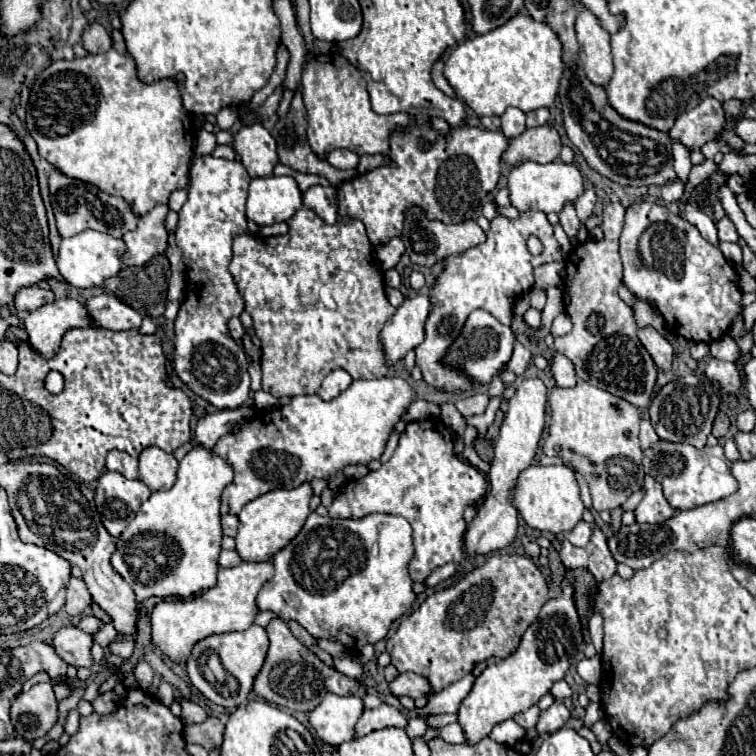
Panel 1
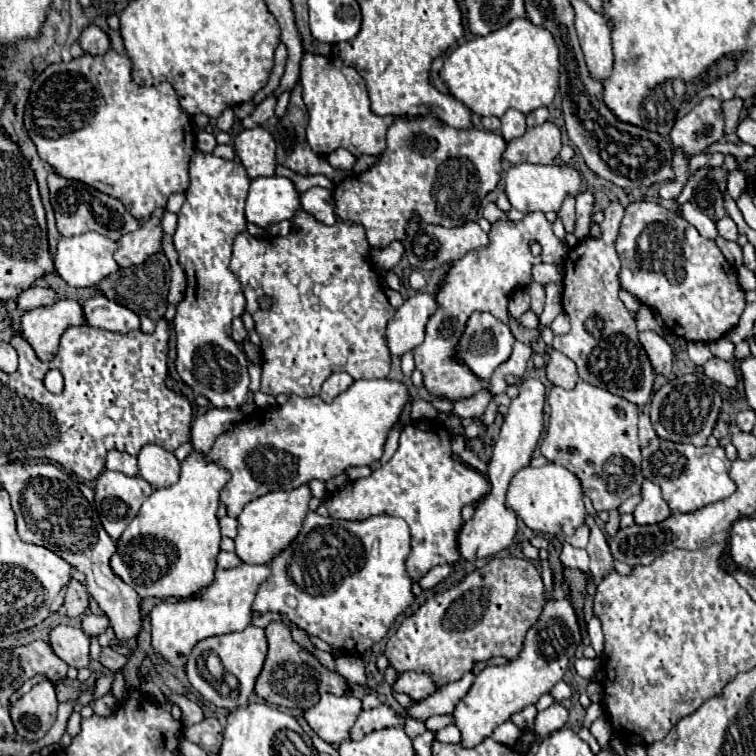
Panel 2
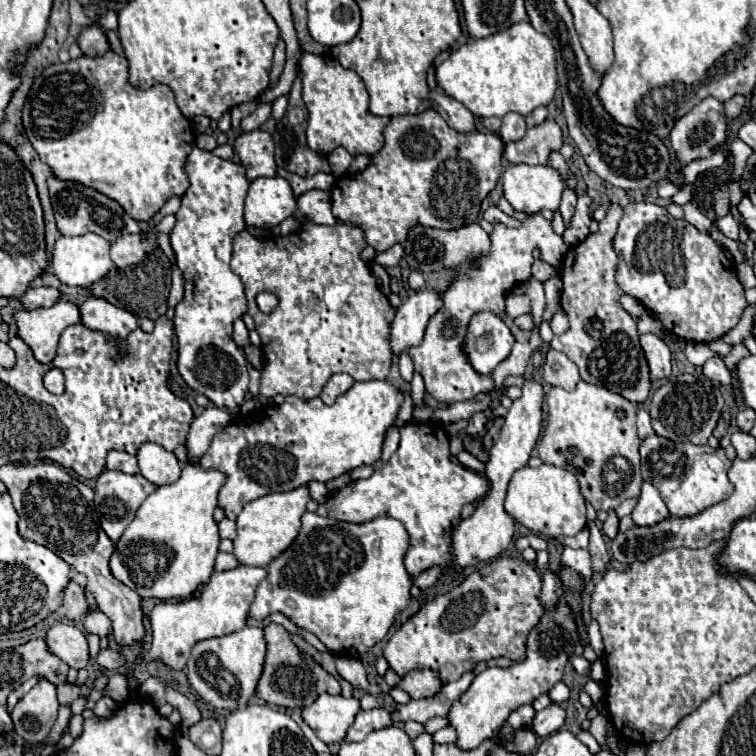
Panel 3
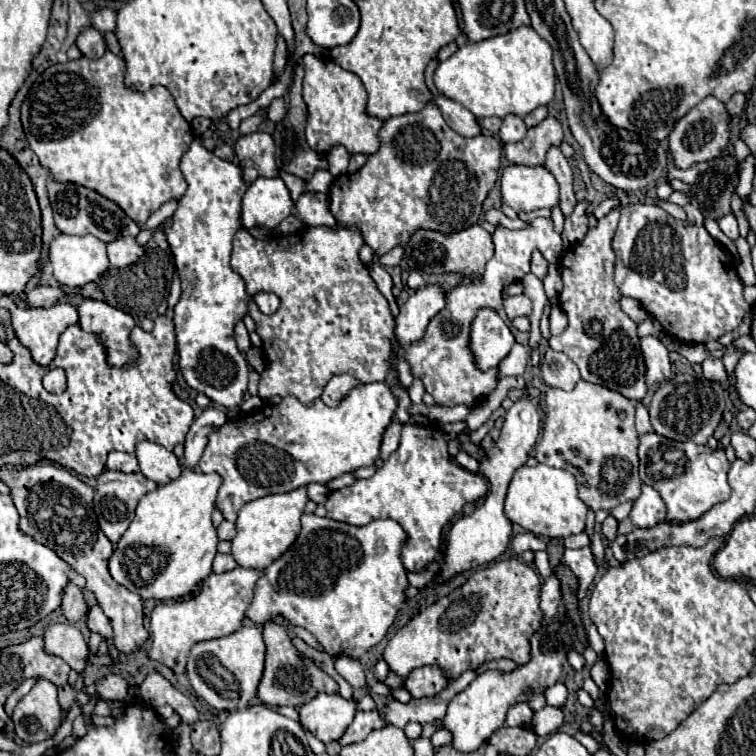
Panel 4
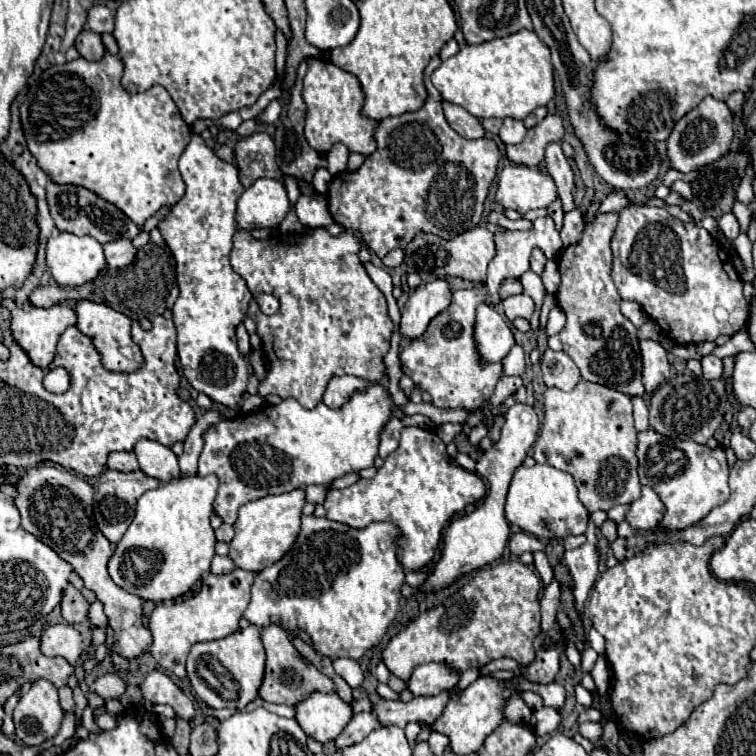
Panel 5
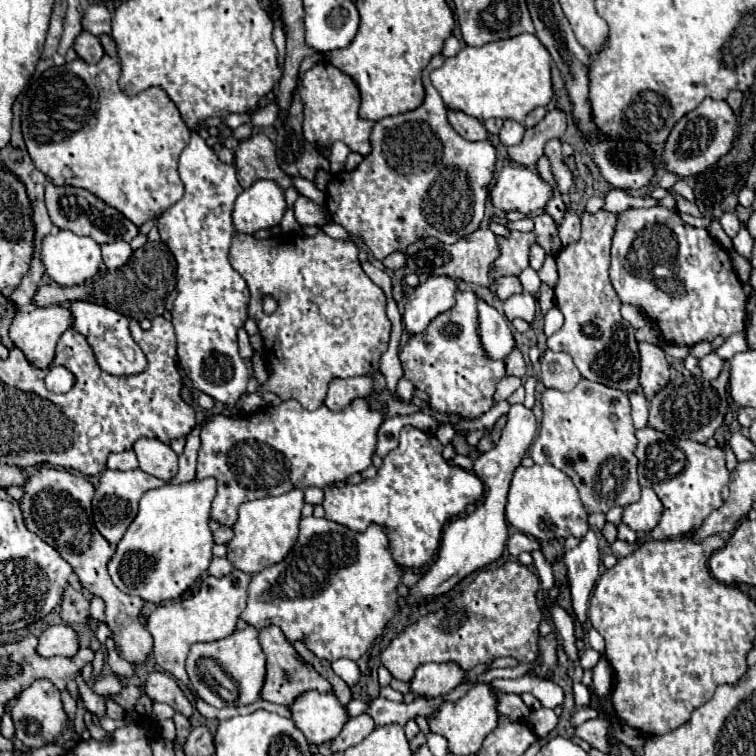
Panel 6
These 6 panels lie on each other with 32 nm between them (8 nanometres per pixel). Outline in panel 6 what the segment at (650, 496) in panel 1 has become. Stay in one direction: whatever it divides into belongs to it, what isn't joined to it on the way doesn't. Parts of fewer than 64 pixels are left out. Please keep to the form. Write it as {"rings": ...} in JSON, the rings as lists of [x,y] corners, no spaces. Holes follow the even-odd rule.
{"rings":[[[642,488],[642,498],[630,506],[626,506],[624,510],[624,522],[640,532],[650,532],[662,518],[664,506],[660,502],[660,498],[656,496],[656,492],[652,488]]]}

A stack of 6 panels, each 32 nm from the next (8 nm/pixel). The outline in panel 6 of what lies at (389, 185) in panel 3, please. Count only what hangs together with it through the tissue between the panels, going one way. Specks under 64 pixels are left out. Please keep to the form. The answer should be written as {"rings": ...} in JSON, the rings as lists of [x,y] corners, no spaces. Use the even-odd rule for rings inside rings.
{"rings":[[[438,54],[438,56],[434,56],[434,58],[430,60],[430,63],[424,68],[424,72],[422,72],[422,82],[424,82],[424,88],[426,88],[424,104],[422,104],[420,108],[412,110],[412,112],[378,120],[378,122],[374,124],[374,130],[372,130],[372,152],[364,158],[364,162],[362,162],[356,170],[352,170],[352,172],[338,172],[338,174],[334,174],[332,180],[328,182],[326,206],[328,206],[328,212],[330,212],[332,220],[334,220],[336,224],[340,224],[342,228],[346,228],[352,236],[360,236],[360,238],[364,240],[364,244],[368,246],[368,250],[372,252],[372,256],[378,258],[378,260],[384,260],[388,254],[392,254],[392,252],[396,252],[396,250],[404,252],[404,250],[408,248],[408,244],[416,242],[420,236],[436,236],[440,242],[452,244],[452,242],[460,240],[460,236],[466,236],[468,232],[474,232],[474,230],[480,226],[482,218],[484,218],[484,202],[486,202],[486,196],[488,196],[488,184],[490,184],[492,178],[494,178],[496,148],[494,148],[494,144],[492,144],[490,140],[468,142],[468,140],[464,140],[464,138],[450,126],[450,122],[448,122],[448,118],[446,118],[446,106],[444,106],[438,90],[430,84],[430,78],[428,78],[430,72],[438,68],[442,62],[444,62],[444,58]]]}

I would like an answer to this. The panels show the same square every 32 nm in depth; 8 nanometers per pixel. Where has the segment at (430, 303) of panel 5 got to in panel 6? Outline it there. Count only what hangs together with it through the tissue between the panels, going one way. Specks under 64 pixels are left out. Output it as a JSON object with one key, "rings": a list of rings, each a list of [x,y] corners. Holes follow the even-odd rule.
{"rings":[[[434,276],[428,282],[416,286],[408,296],[402,314],[404,330],[410,336],[424,332],[432,318],[452,308],[454,294],[456,294],[456,282],[448,276]]]}

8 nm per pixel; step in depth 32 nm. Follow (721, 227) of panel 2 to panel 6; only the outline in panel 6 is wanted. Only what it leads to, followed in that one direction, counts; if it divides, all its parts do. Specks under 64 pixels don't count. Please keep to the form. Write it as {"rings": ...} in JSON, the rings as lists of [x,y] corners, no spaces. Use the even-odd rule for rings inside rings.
{"rings":[[[726,212],[722,218],[720,218],[720,226],[724,228],[724,232],[734,238],[738,234],[738,228],[740,228],[740,222],[738,222],[738,216],[736,212]]]}

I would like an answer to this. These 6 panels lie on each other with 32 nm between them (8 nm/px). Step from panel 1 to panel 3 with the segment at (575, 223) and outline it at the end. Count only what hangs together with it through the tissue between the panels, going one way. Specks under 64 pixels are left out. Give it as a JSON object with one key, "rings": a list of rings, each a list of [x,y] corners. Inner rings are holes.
{"rings":[[[564,192],[562,204],[560,204],[560,214],[562,214],[566,226],[570,224],[572,216],[574,216],[574,206],[576,206],[576,194],[574,192]]]}

